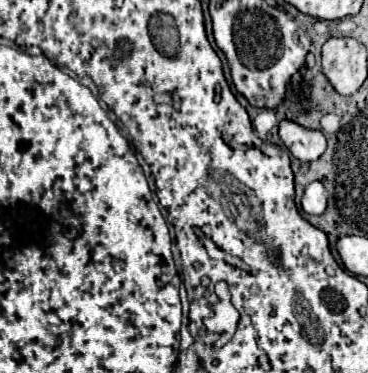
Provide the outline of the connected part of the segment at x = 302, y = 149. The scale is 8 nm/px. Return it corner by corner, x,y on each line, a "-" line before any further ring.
291,120
279,122
279,138
295,158
307,160
307,162
317,160
327,148
327,142
321,130
301,128
297,122
291,122

